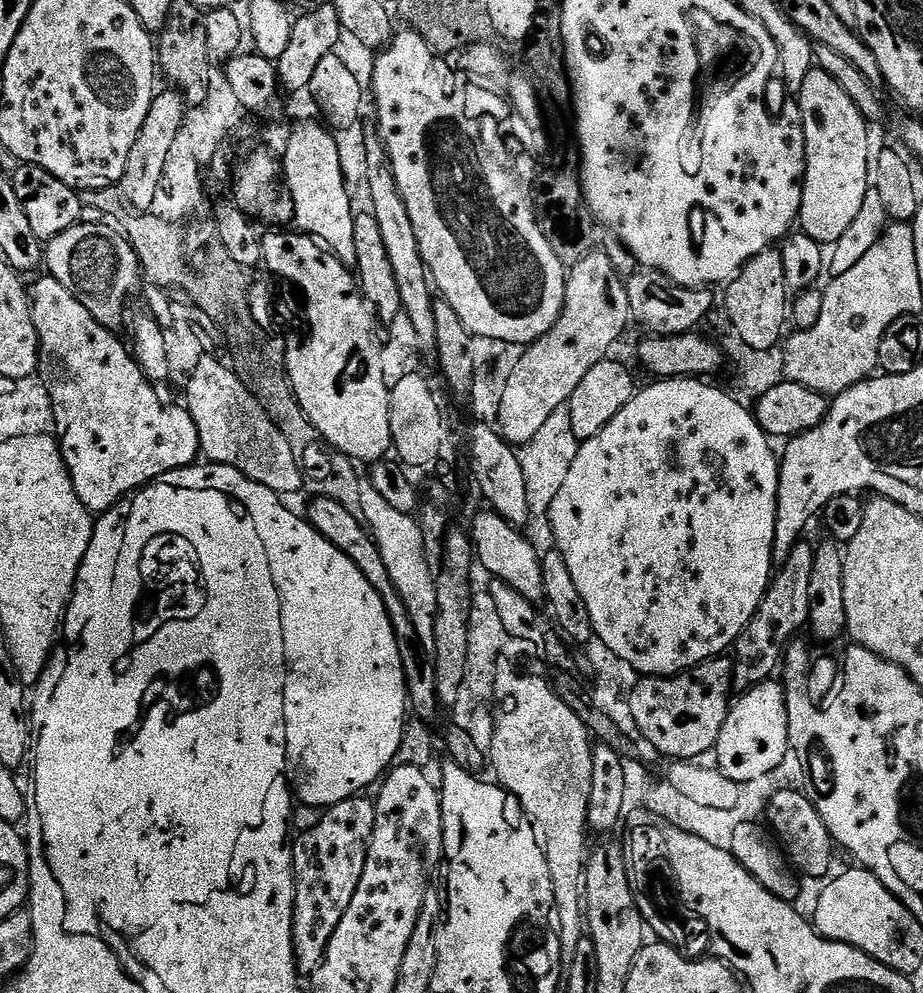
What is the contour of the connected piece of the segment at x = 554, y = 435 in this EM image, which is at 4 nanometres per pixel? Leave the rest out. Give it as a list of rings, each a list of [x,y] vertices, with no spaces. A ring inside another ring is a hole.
[[[567,405],[554,410],[546,420],[542,430],[535,435],[530,443],[526,444],[520,452],[520,465],[526,483],[529,523],[526,535],[534,550],[541,558],[555,551],[552,524],[549,522],[549,506],[552,505],[555,494],[561,489],[562,482],[566,480],[569,468],[577,457],[580,441],[574,437],[573,426],[570,425],[570,414]]]

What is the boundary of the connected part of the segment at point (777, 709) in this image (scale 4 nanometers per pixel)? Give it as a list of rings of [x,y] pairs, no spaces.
[[[769,679],[744,692],[740,701],[728,709],[728,717],[722,726],[722,734],[714,749],[715,763],[720,771],[733,782],[747,786],[751,780],[768,776],[787,756],[788,742],[788,696],[775,679]]]

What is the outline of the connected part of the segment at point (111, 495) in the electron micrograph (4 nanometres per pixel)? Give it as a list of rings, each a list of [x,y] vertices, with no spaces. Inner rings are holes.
[[[47,274],[41,276],[41,280],[34,281],[28,288],[28,304],[32,308],[34,330],[40,339],[38,375],[44,381],[46,390],[50,394],[50,402],[54,410],[54,422],[56,423],[54,435],[59,443],[60,452],[64,455],[64,464],[68,467],[68,473],[74,486],[74,494],[78,494],[82,506],[89,512],[103,514],[109,508],[113,508],[118,501],[123,500],[125,496],[131,496],[136,489],[158,479],[162,474],[173,472],[175,468],[186,468],[197,463],[198,457],[201,455],[198,430],[194,426],[194,418],[188,413],[187,407],[167,408],[160,401],[159,394],[152,389],[155,388],[153,381],[145,376],[143,369],[136,363],[133,353],[129,351],[126,344],[126,349],[124,349],[124,344],[116,337],[117,333],[115,331],[103,328],[90,314],[90,310],[86,310],[86,306],[82,306],[82,302],[78,302],[78,298],[74,298],[74,294],[70,294],[70,290],[66,290],[66,286],[62,286],[62,282],[58,282],[54,277]]]

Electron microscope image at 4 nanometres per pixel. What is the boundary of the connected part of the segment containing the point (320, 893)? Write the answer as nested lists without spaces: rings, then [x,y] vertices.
[[[358,795],[338,802],[321,815],[314,830],[299,833],[291,845],[292,872],[296,876],[292,949],[301,973],[311,974],[318,970],[330,938],[334,938],[334,930],[338,922],[342,922],[342,914],[346,914],[354,890],[358,890],[376,821],[375,803],[364,799],[363,795]]]

